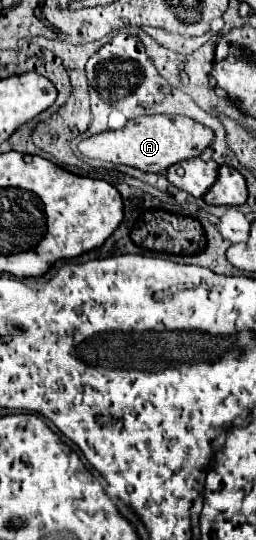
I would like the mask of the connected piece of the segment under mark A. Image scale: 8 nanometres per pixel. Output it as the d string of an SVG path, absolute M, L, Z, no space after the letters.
M141 116L129 120L119 130L107 130L95 136L89 136L79 142L79 152L87 158L115 162L115 164L127 164L145 172L163 172L175 162L189 160L201 156L201 152L211 144L213 130L207 126L201 126L199 122L193 122L185 116Z

